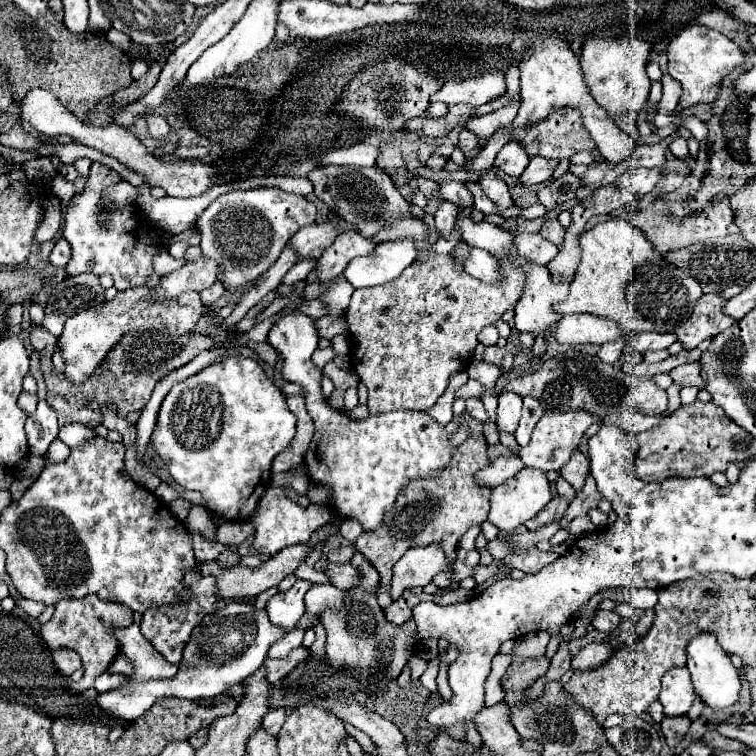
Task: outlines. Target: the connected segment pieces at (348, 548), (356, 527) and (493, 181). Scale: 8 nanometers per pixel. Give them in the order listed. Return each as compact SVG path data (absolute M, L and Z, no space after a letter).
M343 545L343 547L339 547L339 549L329 551L327 561L329 561L329 563L349 563L351 557L353 557L353 553L355 553L353 545Z
M345 519L343 523L341 523L341 529L339 529L339 533L341 533L341 537L343 539L347 539L347 541L355 541L357 539L357 535L361 535L361 525L355 521L355 519Z
M485 171L485 173L479 177L479 183L481 183L481 189L485 191L485 195L491 197L493 203L497 203L497 207L505 209L505 207L511 207L511 205L513 205L507 183L505 183L503 179L499 179L495 173Z

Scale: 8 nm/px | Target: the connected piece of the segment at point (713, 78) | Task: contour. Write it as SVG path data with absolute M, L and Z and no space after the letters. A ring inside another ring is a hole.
M699 23L687 25L669 41L667 57L669 57L669 73L683 85L677 111L697 103L715 101L721 87L721 79L727 77L727 73L731 73L733 67L745 63L745 53L733 41Z

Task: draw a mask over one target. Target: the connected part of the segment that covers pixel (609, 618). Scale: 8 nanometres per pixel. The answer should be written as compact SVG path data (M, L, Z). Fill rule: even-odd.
M597 611L597 615L593 617L591 621L591 627L597 629L597 631L603 631L603 633L611 633L619 627L621 623L621 617L613 611Z

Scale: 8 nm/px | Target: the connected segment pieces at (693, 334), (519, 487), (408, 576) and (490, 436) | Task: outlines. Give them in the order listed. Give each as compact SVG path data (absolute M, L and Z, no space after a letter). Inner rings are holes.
M717 293L703 295L697 301L691 317L681 327L677 327L677 331L675 331L675 335L685 345L685 349L693 349L703 339L711 339L717 333L721 333L723 329L737 323L735 319L729 319L729 315L725 315L721 311L723 303L725 303L725 299L719 297Z
M525 467L525 471L521 471L517 479L511 479L509 483L495 487L491 491L491 497L489 497L491 511L487 521L493 523L499 531L513 531L527 519L535 517L545 507L545 503L549 503L549 499L551 499L551 491L549 491L549 481L545 479L545 473L539 469Z
M415 547L409 549L395 565L391 583L391 597L397 600L405 589L425 587L433 577L445 569L445 555L439 547Z
M490 421L486 422L484 424L483 434L490 446L499 442L499 430L496 423Z

